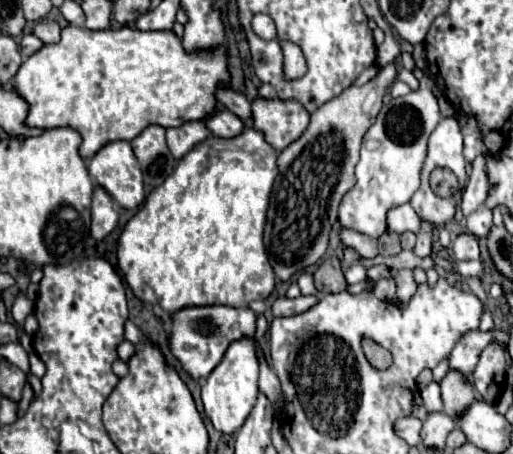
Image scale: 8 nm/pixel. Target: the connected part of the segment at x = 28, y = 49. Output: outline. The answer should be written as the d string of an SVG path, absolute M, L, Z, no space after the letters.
M24 34L20 46L22 46L22 54L24 54L24 58L28 58L30 54L34 54L34 52L42 46L42 42L40 42L34 34Z

